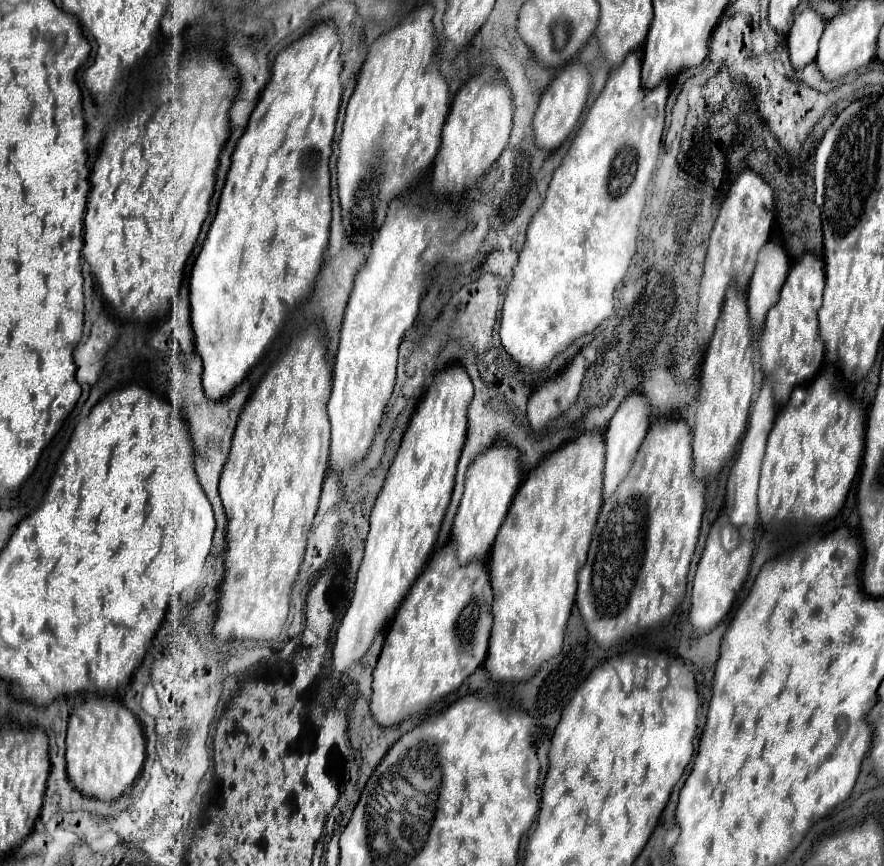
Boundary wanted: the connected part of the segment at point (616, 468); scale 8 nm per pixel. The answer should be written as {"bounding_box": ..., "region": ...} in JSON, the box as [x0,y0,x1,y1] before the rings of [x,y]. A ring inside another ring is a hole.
{"bounding_box":[603,392,651,500],"region":[[[633,392],[629,394],[621,406],[617,408],[615,416],[609,422],[609,440],[607,440],[607,432],[605,432],[605,446],[607,446],[607,456],[605,456],[605,474],[603,474],[603,496],[605,500],[617,490],[617,486],[623,482],[623,478],[629,474],[631,464],[637,456],[637,450],[647,434],[649,428],[649,416],[651,416],[651,408],[649,402],[643,394]]]}

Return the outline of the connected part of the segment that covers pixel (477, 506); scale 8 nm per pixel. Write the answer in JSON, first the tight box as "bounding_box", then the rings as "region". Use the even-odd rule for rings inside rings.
{"bounding_box":[453,446,521,564],"region":[[[491,446],[483,454],[475,458],[471,468],[467,470],[465,478],[465,492],[453,522],[453,538],[457,544],[457,558],[459,562],[467,564],[473,560],[485,560],[491,544],[503,524],[503,518],[513,502],[513,496],[521,484],[521,470],[519,470],[519,452],[507,446]]]}

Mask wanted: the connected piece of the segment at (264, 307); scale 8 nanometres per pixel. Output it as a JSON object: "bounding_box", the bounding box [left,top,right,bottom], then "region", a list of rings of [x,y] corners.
{"bounding_box":[189,22,343,400],"region":[[[321,22],[309,34],[305,34],[303,38],[293,42],[289,48],[281,50],[279,56],[275,58],[275,64],[273,64],[273,70],[271,70],[271,80],[265,86],[265,90],[259,98],[259,104],[255,106],[255,110],[251,114],[249,126],[247,126],[245,134],[241,136],[241,140],[237,142],[237,148],[231,156],[231,168],[229,168],[225,188],[223,188],[221,198],[219,198],[217,216],[215,216],[211,228],[209,228],[209,234],[203,242],[203,248],[201,248],[201,252],[199,252],[199,256],[193,264],[191,278],[189,278],[191,326],[193,326],[193,334],[195,334],[195,350],[203,360],[203,390],[205,390],[205,396],[209,400],[225,398],[227,394],[233,392],[233,388],[237,388],[243,382],[243,378],[251,372],[255,362],[261,358],[261,354],[267,350],[271,340],[277,336],[277,332],[285,324],[287,310],[292,310],[313,292],[315,278],[321,270],[323,252],[329,244],[329,224],[331,224],[329,156],[331,156],[331,142],[333,142],[333,132],[335,132],[335,122],[337,122],[341,92],[343,92],[341,80],[339,80],[339,74],[341,74],[341,60],[339,58],[341,58],[341,40],[339,40],[337,26],[333,22]]]}

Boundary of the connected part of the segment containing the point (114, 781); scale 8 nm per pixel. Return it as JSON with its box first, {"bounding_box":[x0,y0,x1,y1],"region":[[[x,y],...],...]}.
{"bounding_box":[67,698,145,802],"region":[[[87,698],[69,718],[67,776],[75,790],[105,802],[117,800],[141,774],[145,762],[145,736],[135,714],[111,698]]]}

